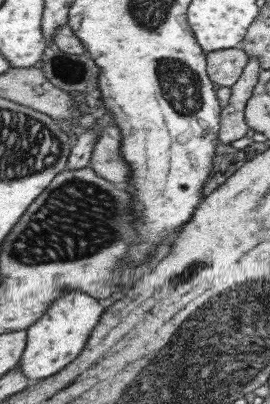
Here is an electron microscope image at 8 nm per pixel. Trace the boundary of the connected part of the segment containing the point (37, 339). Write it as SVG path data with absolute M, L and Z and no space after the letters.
M67 288L67 293L54 301L43 317L25 330L25 346L18 363L21 374L29 380L41 380L70 364L85 346L91 330L103 314L104 306L73 288Z

